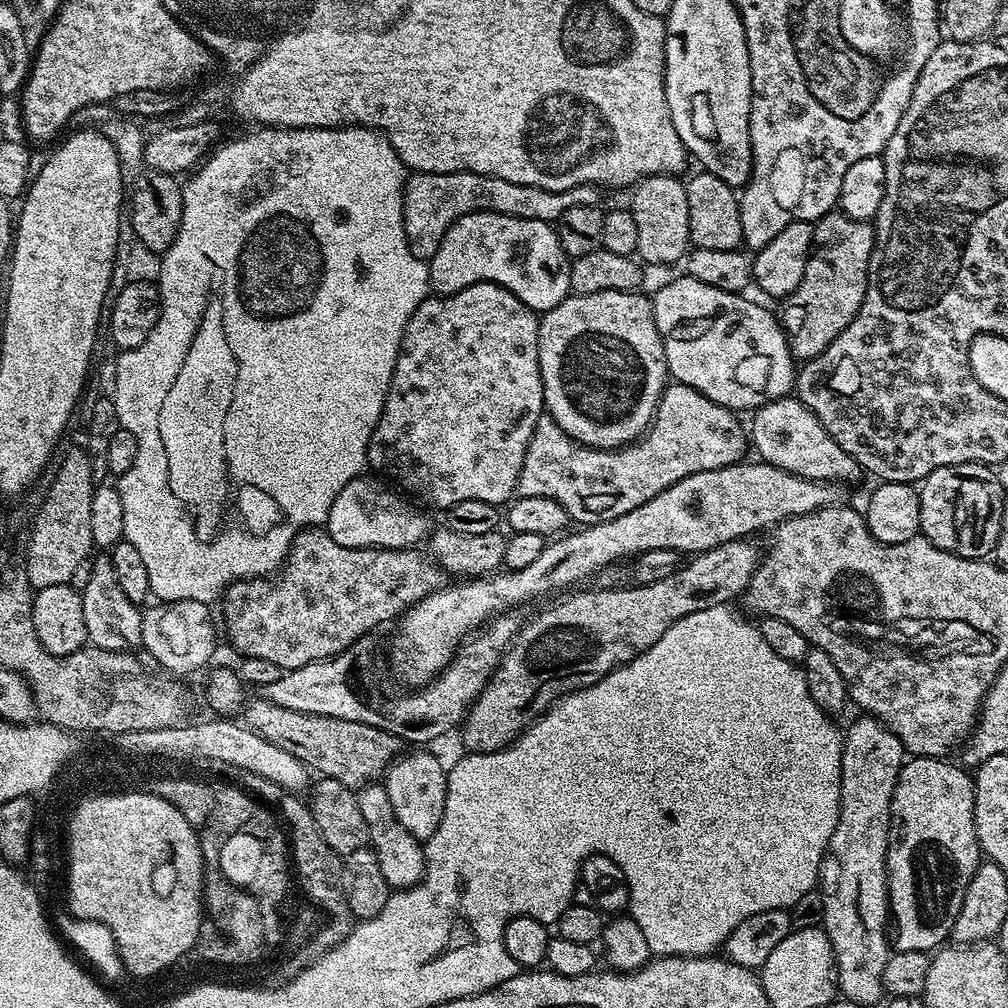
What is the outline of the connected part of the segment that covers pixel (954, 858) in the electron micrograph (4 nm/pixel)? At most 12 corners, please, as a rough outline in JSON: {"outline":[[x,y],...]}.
{"outline":[[900,769],[888,831],[898,952],[945,943],[982,863],[974,779]]}

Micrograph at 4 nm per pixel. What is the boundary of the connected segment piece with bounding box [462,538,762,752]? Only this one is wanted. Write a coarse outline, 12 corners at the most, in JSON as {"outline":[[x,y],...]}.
{"outline":[[748,538],[659,582],[576,590],[512,639],[462,721],[507,748],[559,697],[731,605]]}

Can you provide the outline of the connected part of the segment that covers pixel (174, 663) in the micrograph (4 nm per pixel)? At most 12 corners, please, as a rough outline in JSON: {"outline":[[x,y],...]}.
{"outline":[[158,602],[141,613],[142,644],[174,676],[216,650],[209,605]]}

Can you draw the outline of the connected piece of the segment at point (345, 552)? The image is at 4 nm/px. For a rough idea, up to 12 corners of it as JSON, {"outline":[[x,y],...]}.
{"outline":[[305,528],[224,628],[281,670],[330,660],[445,587],[412,548]]}

